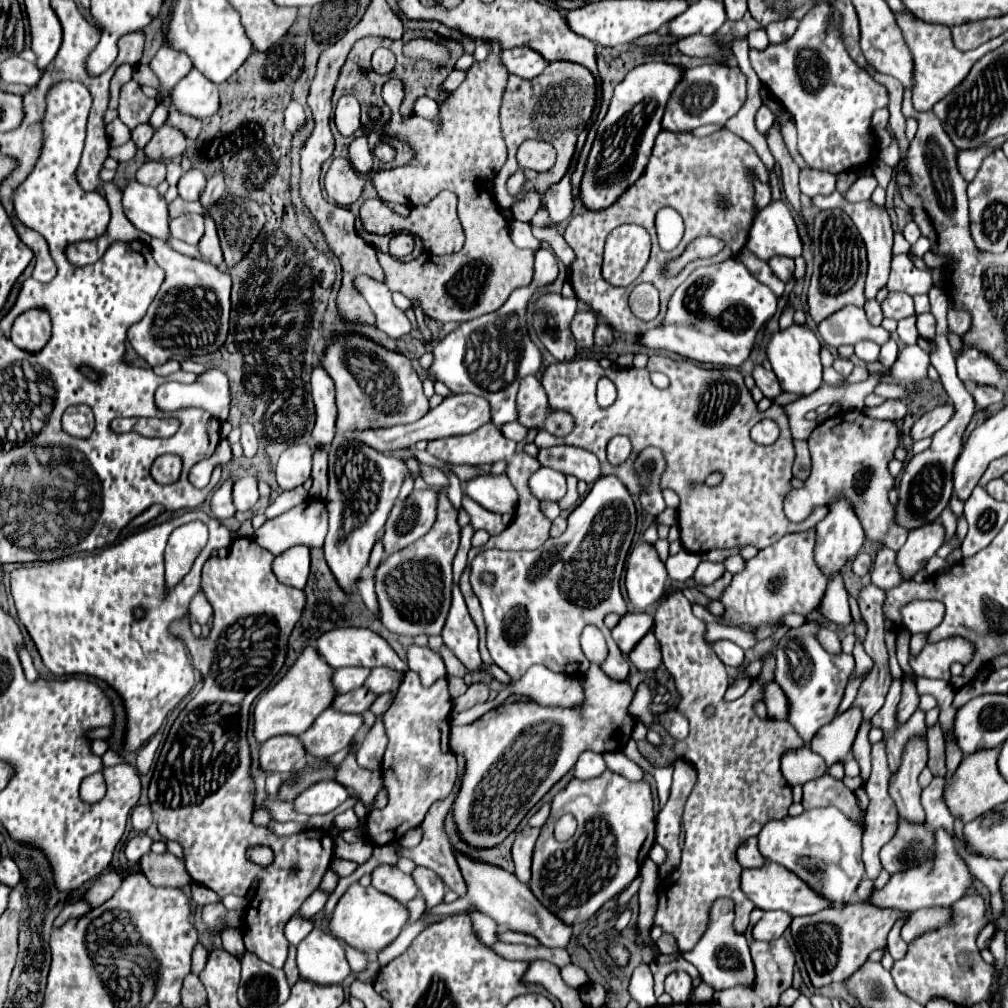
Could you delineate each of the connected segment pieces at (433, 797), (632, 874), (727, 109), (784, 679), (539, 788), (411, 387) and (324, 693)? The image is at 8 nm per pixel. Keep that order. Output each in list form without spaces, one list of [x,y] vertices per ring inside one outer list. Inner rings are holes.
[[[406,671],[392,707],[384,713],[384,727],[388,735],[388,749],[384,753],[384,787],[388,791],[388,805],[368,815],[368,839],[376,845],[398,841],[408,829],[424,821],[430,805],[444,799],[456,779],[458,765],[454,755],[438,753],[436,757],[436,715],[442,715],[442,705],[452,705],[446,679],[432,687],[422,687],[414,671]]]
[[[604,771],[594,779],[572,779],[552,801],[552,813],[544,823],[532,861],[530,889],[536,899],[564,923],[584,923],[612,897],[622,893],[640,873],[654,845],[656,813],[650,785],[630,783],[618,773]],[[572,813],[578,819],[576,833],[560,843],[554,837],[556,821]]]
[[[704,63],[700,67],[684,71],[682,81],[674,89],[674,97],[670,97],[670,101],[666,105],[662,127],[668,129],[668,131],[676,131],[676,133],[690,131],[690,129],[696,129],[696,127],[702,127],[702,125],[724,127],[726,121],[740,111],[744,101],[746,101],[746,75],[740,71],[740,67],[728,67],[724,63]]]
[[[808,619],[800,627],[790,627],[776,643],[776,683],[784,689],[790,703],[788,723],[806,743],[812,741],[822,725],[834,719],[836,707],[844,695],[848,675],[854,669],[852,655],[832,655],[823,649],[816,639],[818,631],[820,621]]]
[[[590,665],[590,669],[588,669],[586,677],[582,677],[580,681],[582,681],[582,687],[584,687],[584,691],[586,691],[586,701],[584,701],[584,705],[580,705],[580,707],[576,707],[576,709],[542,707],[542,705],[532,703],[532,701],[530,701],[530,703],[506,703],[506,705],[502,705],[502,707],[496,707],[496,709],[484,713],[480,719],[472,721],[470,725],[462,725],[462,727],[452,727],[452,729],[450,729],[450,747],[454,749],[454,753],[464,753],[464,759],[466,759],[464,785],[462,785],[462,789],[460,789],[454,805],[452,805],[454,825],[456,825],[456,829],[458,829],[460,839],[462,839],[466,845],[470,845],[470,847],[474,847],[474,849],[492,849],[492,847],[498,847],[498,845],[518,827],[518,823],[524,819],[524,815],[548,793],[548,789],[550,789],[558,779],[562,779],[562,777],[570,771],[570,767],[576,763],[576,759],[578,759],[578,755],[580,755],[582,751],[592,750],[594,753],[606,753],[606,751],[620,751],[620,749],[626,745],[626,741],[630,739],[632,727],[634,727],[632,715],[628,713],[628,705],[630,705],[630,701],[632,701],[632,697],[634,697],[634,689],[632,689],[626,681],[612,681],[610,677],[606,677],[606,675],[602,673],[600,667],[592,667],[592,665]]]
[[[332,333],[324,349],[320,367],[328,371],[330,379],[336,385],[336,427],[340,431],[412,423],[430,411],[428,399],[422,391],[422,381],[418,379],[418,373],[414,371],[410,359],[398,351],[382,347],[366,335]]]
[[[308,645],[290,671],[266,693],[258,697],[254,707],[254,737],[264,743],[276,735],[300,735],[304,733],[314,719],[332,705],[336,691],[332,691],[332,667],[324,663]]]

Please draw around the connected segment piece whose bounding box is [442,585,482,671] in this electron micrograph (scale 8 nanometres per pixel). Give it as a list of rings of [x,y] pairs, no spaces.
[[[454,585],[452,589],[452,607],[442,629],[442,639],[444,645],[460,659],[460,663],[468,671],[476,671],[480,667],[482,659],[478,653],[478,631],[472,617],[468,615],[458,585]]]

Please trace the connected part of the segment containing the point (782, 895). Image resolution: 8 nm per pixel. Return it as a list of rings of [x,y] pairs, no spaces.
[[[766,863],[764,867],[758,869],[744,869],[742,877],[740,877],[740,889],[744,891],[744,895],[760,909],[770,911],[770,909],[782,909],[786,913],[790,913],[792,917],[798,915],[812,915],[818,913],[822,909],[828,907],[828,901],[822,899],[820,895],[816,895],[808,885],[800,883],[800,879],[788,871],[782,865],[776,863]]]

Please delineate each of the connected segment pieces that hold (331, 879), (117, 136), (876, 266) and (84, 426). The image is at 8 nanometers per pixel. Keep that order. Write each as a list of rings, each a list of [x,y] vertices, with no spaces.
[[[328,869],[326,873],[324,873],[324,879],[322,879],[322,883],[320,883],[320,891],[326,891],[326,893],[332,893],[334,889],[336,889],[336,885],[338,885],[338,875],[332,871],[332,869]]]
[[[114,119],[108,127],[108,139],[110,139],[110,147],[120,147],[126,141],[130,141],[130,131],[128,127],[124,127],[124,123],[120,123],[120,119]]]
[[[870,201],[842,203],[842,209],[852,217],[858,227],[866,251],[868,251],[868,277],[866,277],[866,301],[876,299],[876,293],[886,287],[892,259],[892,225],[884,207],[876,207]]]
[[[64,415],[62,427],[74,437],[90,437],[92,433],[92,415]]]

